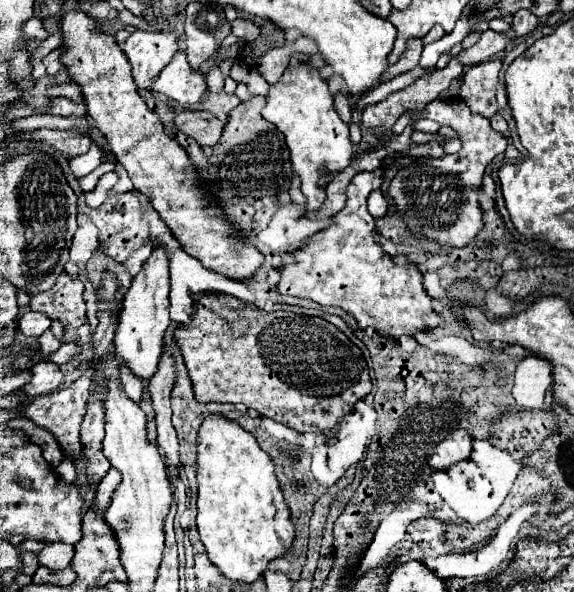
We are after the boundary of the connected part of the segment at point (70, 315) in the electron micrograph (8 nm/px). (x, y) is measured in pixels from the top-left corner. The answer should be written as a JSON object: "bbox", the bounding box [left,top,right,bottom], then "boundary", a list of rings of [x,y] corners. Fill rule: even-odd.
{"bbox":[31,272,87,328],"boundary":[[[63,272],[55,282],[51,292],[41,292],[39,296],[31,296],[31,310],[45,312],[49,318],[57,318],[63,322],[63,328],[79,328],[87,322],[85,316],[85,300],[83,300],[83,282],[71,278]]]}

